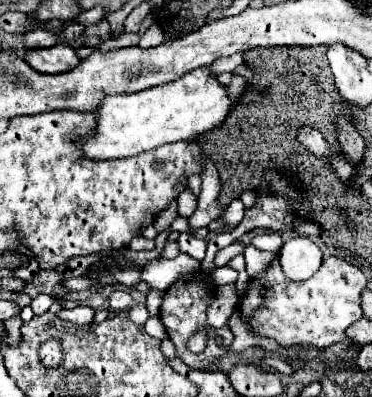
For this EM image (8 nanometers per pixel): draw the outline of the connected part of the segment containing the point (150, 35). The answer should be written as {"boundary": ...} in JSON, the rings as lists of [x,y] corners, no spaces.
{"boundary":[[[155,22],[151,24],[151,28],[145,30],[145,34],[139,38],[139,46],[141,48],[151,48],[151,46],[159,46],[163,44],[163,32],[159,30],[159,26],[155,26]]]}

